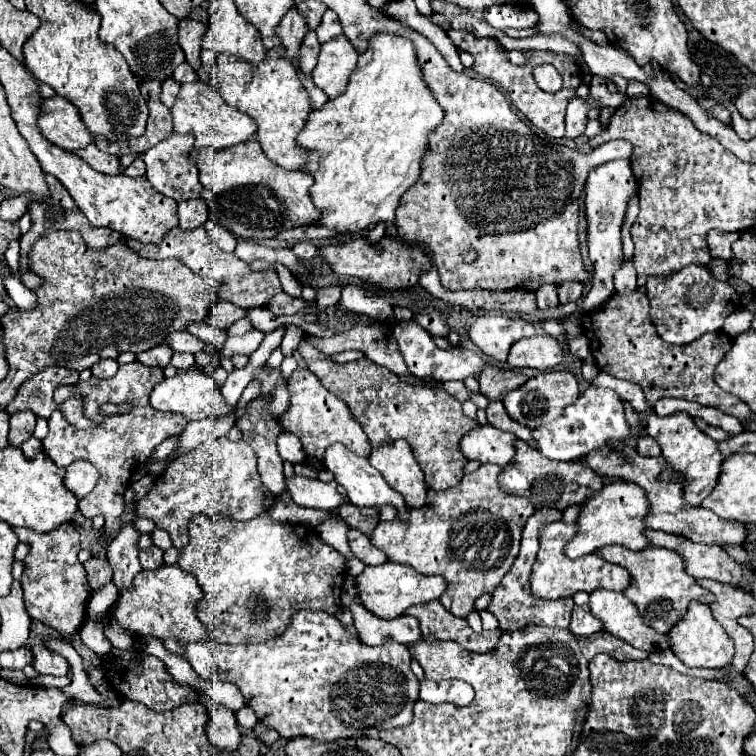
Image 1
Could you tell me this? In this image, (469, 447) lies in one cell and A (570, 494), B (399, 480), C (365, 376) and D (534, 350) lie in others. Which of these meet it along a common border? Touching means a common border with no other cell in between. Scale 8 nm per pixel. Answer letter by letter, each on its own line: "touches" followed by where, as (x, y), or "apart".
A: touches (513, 456)
B: apart
C: touches (459, 443)
D: apart

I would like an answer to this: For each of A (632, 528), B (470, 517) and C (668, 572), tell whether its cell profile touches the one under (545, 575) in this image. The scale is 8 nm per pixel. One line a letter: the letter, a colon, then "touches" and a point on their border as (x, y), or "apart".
A: touches (568, 542)
B: apart
C: touches (619, 565)

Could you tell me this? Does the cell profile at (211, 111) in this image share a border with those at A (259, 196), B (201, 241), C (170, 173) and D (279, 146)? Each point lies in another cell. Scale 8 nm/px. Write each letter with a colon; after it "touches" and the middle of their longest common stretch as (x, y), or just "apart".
A: touches (227, 146)
B: apart
C: touches (188, 134)
D: touches (233, 108)

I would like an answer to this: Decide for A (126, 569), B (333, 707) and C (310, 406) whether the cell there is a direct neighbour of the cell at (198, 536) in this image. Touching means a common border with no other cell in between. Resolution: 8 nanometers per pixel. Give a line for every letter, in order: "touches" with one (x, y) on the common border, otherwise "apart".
A: apart
B: touches (275, 636)
C: apart

